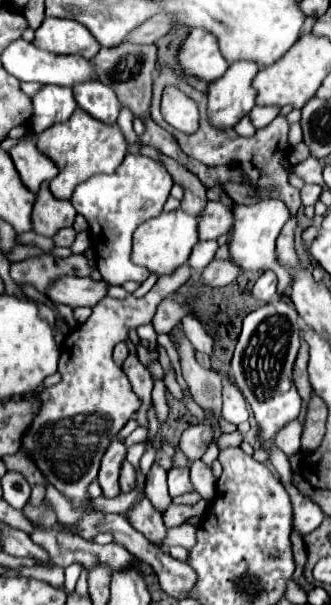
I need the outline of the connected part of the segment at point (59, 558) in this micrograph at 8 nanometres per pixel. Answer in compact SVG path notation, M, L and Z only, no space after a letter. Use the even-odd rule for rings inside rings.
M43 502L41 506L37 506L37 508L33 508L33 506L27 504L27 506L23 508L23 514L39 526L39 528L31 534L31 540L33 540L35 544L41 544L41 548L45 548L45 552L49 554L49 560L51 560L55 566L67 568L69 564L75 564L75 562L81 564L81 566L87 568L87 570L93 570L95 566L107 566L107 568L111 568L113 574L115 574L115 572L123 572L123 570L135 568L135 570L145 578L145 570L143 570L141 562L139 562L131 552L127 552L123 546L119 546L119 544L115 544L115 542L111 542L111 544L107 544L107 546L97 546L97 544L93 544L93 542L83 540L83 538L75 532L73 526L61 526L61 524L57 522L53 510L47 508L45 502Z

